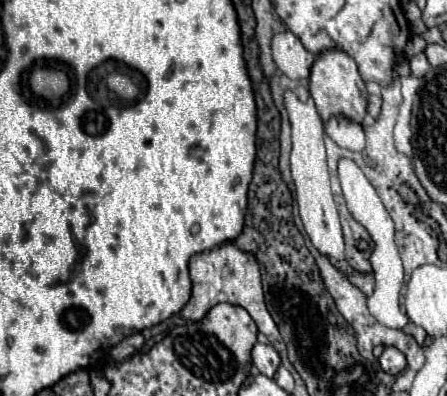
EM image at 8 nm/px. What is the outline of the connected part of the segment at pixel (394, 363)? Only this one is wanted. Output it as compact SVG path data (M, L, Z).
M385 347L383 355L379 357L379 363L381 363L381 369L389 375L399 375L407 367L405 355L395 347Z

